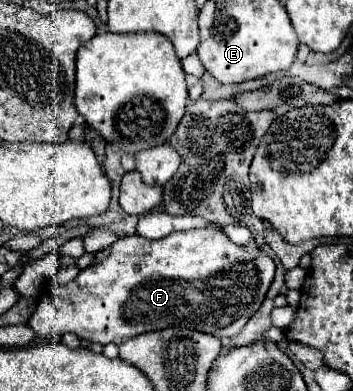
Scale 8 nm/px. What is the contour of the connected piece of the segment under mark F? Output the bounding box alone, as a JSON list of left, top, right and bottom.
[28,226,274,344]

